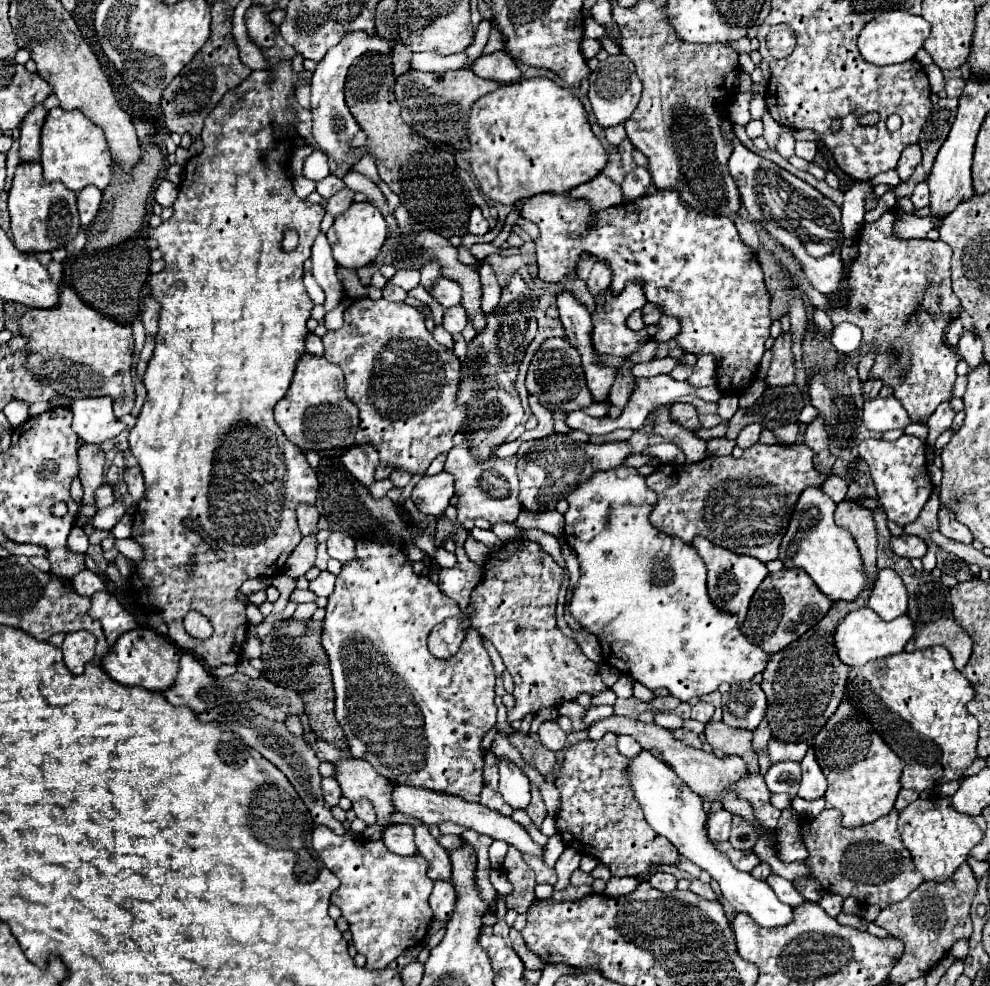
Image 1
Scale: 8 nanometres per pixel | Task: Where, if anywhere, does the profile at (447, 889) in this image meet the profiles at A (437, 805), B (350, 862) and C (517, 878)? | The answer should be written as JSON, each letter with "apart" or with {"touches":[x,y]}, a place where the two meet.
{"A":"apart","B":{"touches":[428,900]},"C":"apart"}

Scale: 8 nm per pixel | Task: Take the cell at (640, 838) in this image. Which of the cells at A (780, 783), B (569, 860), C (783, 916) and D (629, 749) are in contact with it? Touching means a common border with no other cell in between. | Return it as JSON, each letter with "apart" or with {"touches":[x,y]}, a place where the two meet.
{"A":"apart","B":{"touches":[575,849]},"C":{"touches":[644,813]},"D":{"touches":[618,749]}}

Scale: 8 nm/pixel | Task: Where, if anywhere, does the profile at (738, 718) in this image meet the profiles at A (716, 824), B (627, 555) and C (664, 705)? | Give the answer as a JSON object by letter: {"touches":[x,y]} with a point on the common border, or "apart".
{"A":"apart","B":{"touches":[741,681]},"C":"apart"}

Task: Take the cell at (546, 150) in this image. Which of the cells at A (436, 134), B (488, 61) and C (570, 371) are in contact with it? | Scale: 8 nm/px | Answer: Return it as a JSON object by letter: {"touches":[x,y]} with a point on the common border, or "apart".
{"A":{"touches":[468,117]},"B":{"touches":[513,82]},"C":"apart"}

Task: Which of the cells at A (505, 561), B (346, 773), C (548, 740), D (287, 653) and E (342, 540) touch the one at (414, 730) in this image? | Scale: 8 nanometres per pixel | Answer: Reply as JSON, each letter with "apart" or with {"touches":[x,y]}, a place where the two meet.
{"A":{"touches":[461,642]},"B":{"touches":[372,766]},"C":"apart","D":{"touches":[332,686]},"E":{"touches":[353,554]}}

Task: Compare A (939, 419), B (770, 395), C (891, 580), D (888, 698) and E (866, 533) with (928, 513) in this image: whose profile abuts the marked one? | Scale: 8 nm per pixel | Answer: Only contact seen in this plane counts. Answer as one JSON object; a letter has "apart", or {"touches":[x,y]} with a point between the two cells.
{"A":"apart","B":"apart","C":"apart","D":"apart","E":"apart"}

